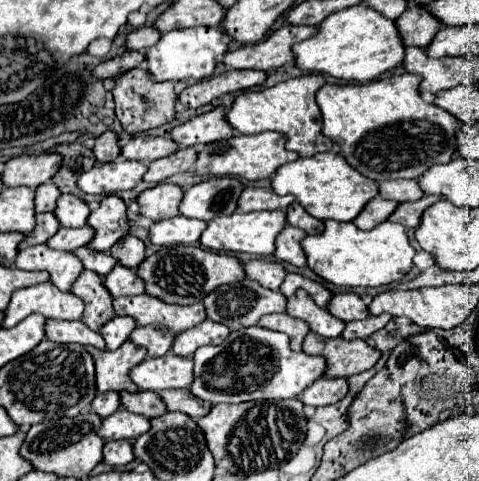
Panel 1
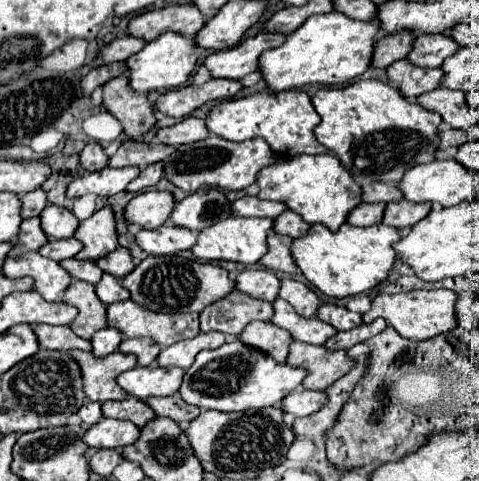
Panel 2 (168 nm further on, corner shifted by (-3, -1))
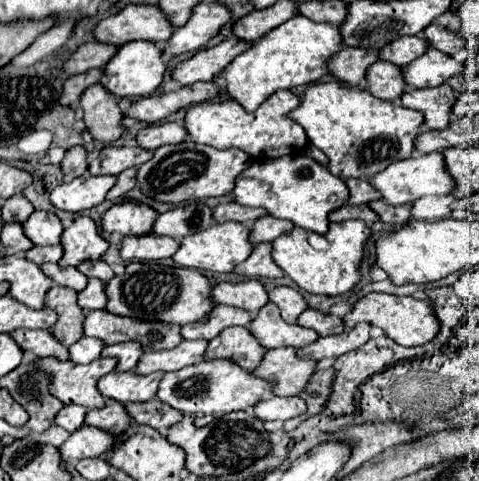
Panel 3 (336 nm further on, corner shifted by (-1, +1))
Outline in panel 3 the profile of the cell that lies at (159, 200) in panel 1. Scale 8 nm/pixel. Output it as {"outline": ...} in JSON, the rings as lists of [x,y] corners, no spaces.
{"outline":[[[123,200],[105,212],[101,226],[105,232],[117,232],[121,236],[143,236],[151,232],[155,218],[157,212],[151,206]]]}

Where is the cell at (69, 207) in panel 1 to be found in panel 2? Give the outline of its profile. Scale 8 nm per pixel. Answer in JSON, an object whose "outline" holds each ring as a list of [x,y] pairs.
{"outline":[[[45,206],[45,210],[39,214],[41,228],[49,238],[69,238],[75,234],[79,222],[73,216],[73,212],[61,208],[61,206]]]}

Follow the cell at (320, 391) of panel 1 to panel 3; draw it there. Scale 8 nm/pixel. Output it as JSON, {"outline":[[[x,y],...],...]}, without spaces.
{"outline":[[[271,396],[255,406],[255,416],[261,420],[289,420],[301,416],[305,410],[307,404],[299,396]]]}

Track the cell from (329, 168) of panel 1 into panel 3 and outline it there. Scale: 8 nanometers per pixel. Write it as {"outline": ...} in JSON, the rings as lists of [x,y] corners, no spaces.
{"outline":[[[303,154],[253,162],[237,176],[233,194],[235,202],[243,206],[261,206],[271,216],[291,220],[295,226],[317,234],[327,232],[331,224],[329,214],[349,200],[349,188],[345,182],[339,180],[339,176],[333,176],[327,166]]]}

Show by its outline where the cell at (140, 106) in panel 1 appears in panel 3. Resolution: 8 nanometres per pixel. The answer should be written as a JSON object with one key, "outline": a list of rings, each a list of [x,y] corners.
{"outline":[[[95,84],[89,86],[83,96],[81,96],[81,108],[83,108],[83,122],[87,126],[87,130],[93,134],[95,140],[101,140],[105,144],[111,144],[115,140],[119,140],[123,136],[123,110],[119,108],[119,98],[111,96],[111,92],[107,92],[107,88],[103,88],[103,84]]]}

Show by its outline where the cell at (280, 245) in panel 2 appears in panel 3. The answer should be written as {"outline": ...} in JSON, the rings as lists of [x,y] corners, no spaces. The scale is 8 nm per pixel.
{"outline":[[[263,242],[253,248],[251,256],[245,262],[235,266],[235,274],[243,274],[249,278],[259,278],[259,276],[281,278],[283,270],[271,258],[271,242]]]}

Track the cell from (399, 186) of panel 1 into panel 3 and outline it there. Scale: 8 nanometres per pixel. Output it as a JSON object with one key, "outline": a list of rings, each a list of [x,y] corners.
{"outline":[[[349,178],[345,180],[351,196],[349,196],[349,204],[357,206],[357,204],[369,204],[373,200],[379,200],[379,190],[367,182],[367,180],[359,180],[359,178]]]}

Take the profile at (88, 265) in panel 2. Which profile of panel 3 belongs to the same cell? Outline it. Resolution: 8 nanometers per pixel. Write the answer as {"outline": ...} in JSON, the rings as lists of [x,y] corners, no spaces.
{"outline":[[[41,264],[41,268],[43,268],[43,272],[47,274],[47,276],[51,276],[57,284],[61,284],[61,286],[67,286],[67,288],[73,288],[73,290],[77,290],[77,292],[81,292],[85,286],[87,286],[87,276],[83,276],[77,268],[63,268],[63,266],[59,266],[59,264]]]}

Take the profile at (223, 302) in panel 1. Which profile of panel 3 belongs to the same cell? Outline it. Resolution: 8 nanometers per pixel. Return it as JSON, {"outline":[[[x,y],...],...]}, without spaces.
{"outline":[[[217,304],[209,312],[205,322],[199,320],[195,324],[185,324],[181,332],[183,332],[185,340],[197,340],[197,338],[213,340],[225,328],[229,328],[229,326],[247,326],[247,324],[251,324],[251,320],[253,320],[253,314],[243,312],[243,308],[231,308],[227,304]]]}

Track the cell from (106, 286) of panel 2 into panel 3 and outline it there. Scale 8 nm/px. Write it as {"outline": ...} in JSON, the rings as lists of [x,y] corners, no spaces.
{"outline":[[[89,280],[87,288],[79,292],[79,306],[87,310],[99,310],[107,306],[107,294],[105,294],[105,284],[101,280]]]}

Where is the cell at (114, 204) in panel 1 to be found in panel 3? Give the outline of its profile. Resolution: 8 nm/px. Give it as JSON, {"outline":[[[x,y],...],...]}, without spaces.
{"outline":[[[79,216],[63,234],[61,234],[63,258],[59,260],[61,266],[77,266],[83,260],[97,260],[101,258],[109,242],[99,234],[97,224],[89,216]]]}

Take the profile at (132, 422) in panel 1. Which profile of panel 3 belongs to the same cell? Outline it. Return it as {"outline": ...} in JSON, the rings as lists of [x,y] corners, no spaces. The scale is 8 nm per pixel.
{"outline":[[[81,426],[71,434],[71,438],[59,446],[63,460],[81,460],[81,458],[91,458],[91,456],[101,456],[115,444],[115,434],[103,432],[101,428],[91,428],[91,426]]]}

